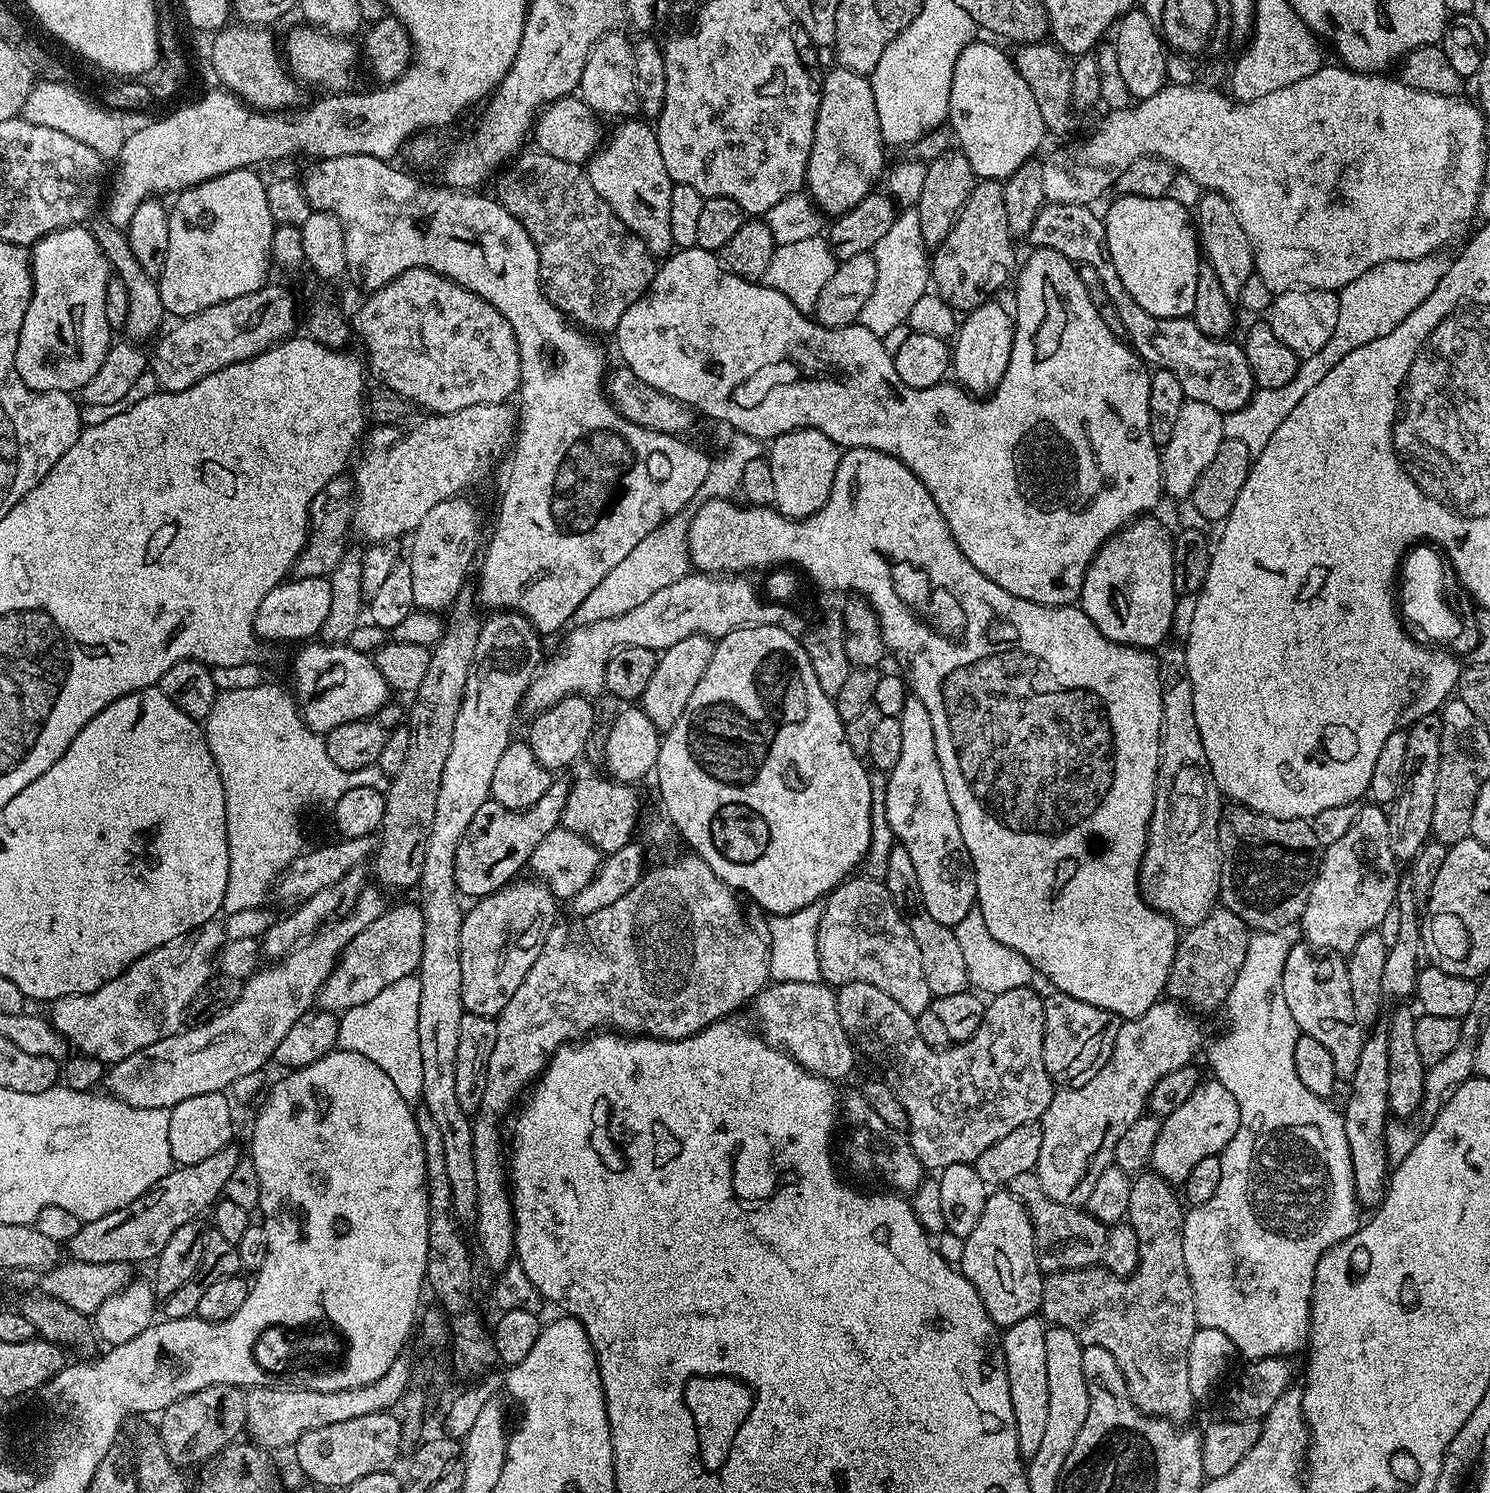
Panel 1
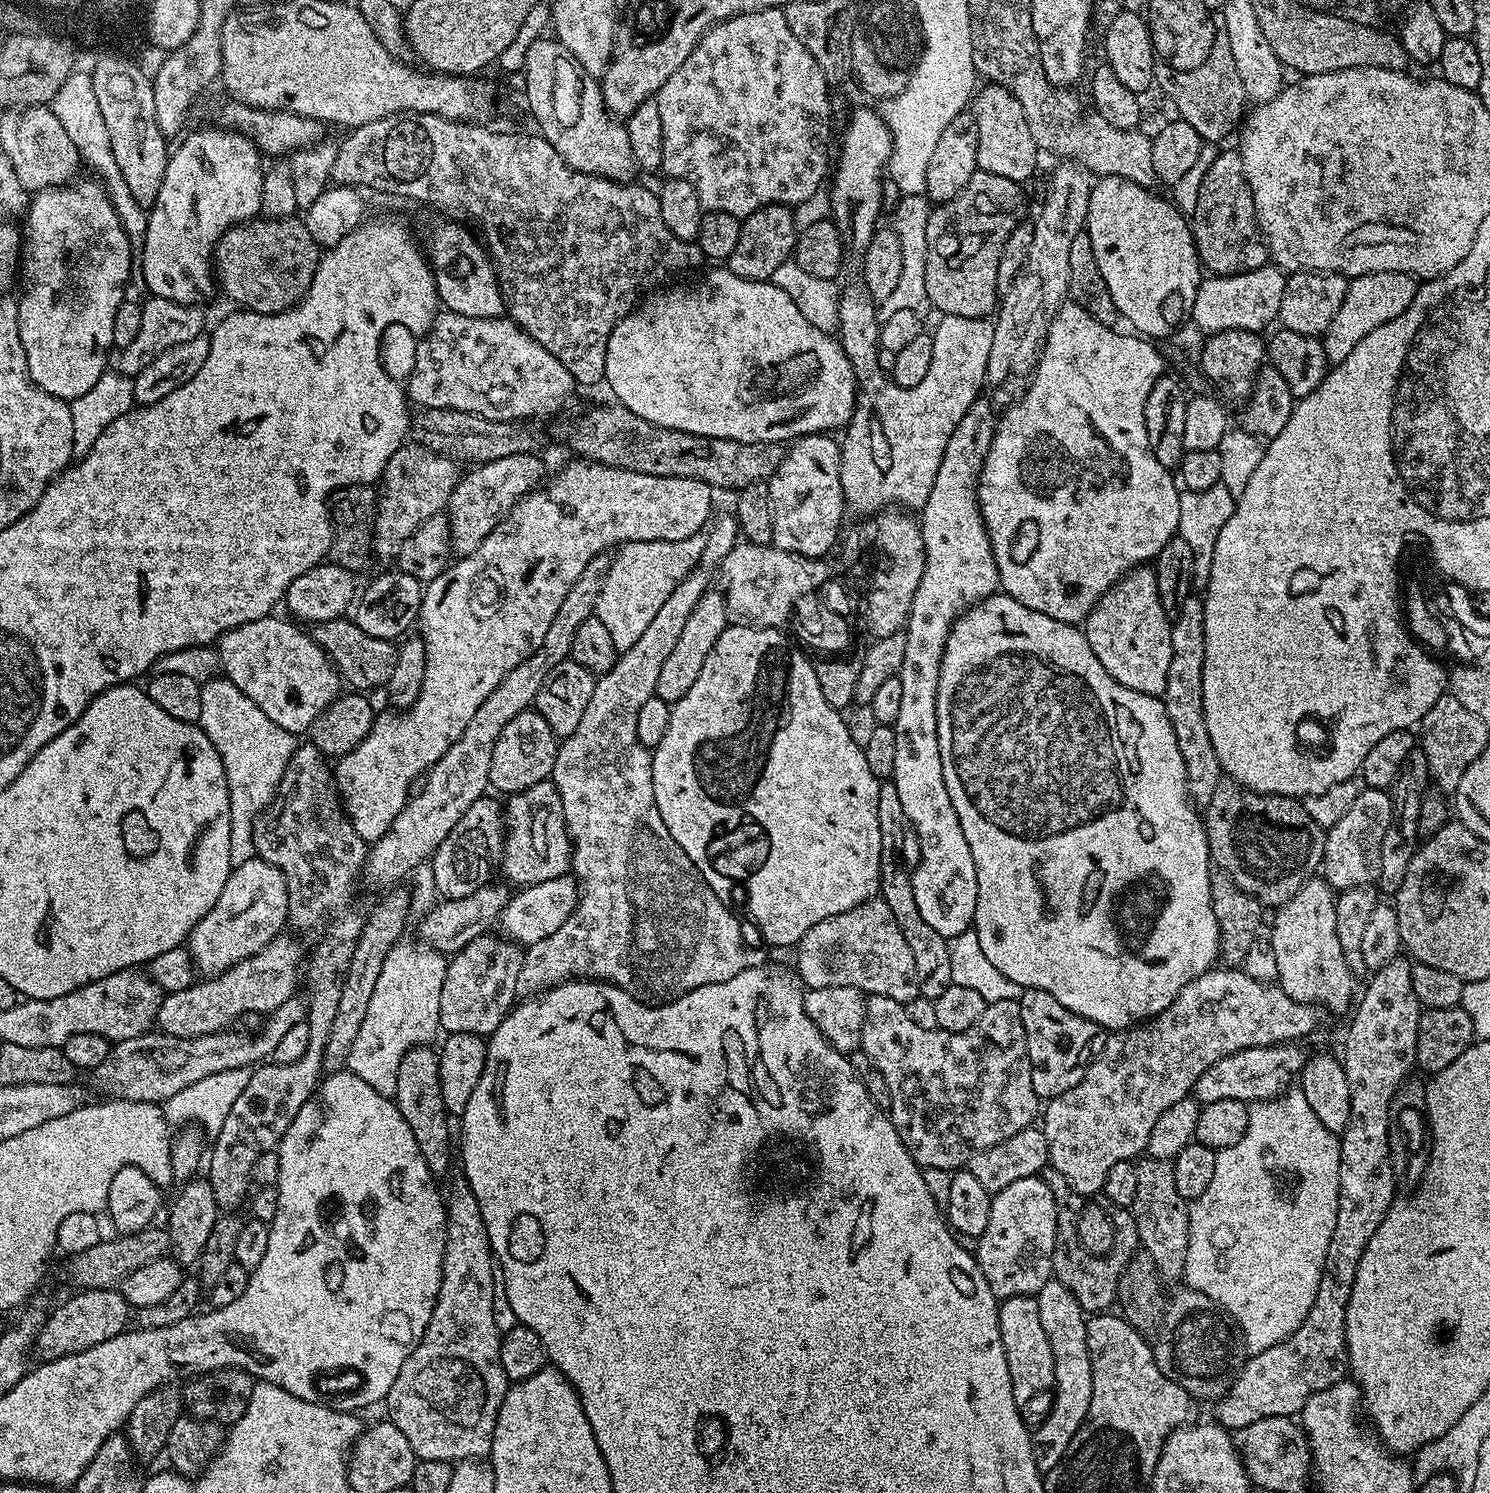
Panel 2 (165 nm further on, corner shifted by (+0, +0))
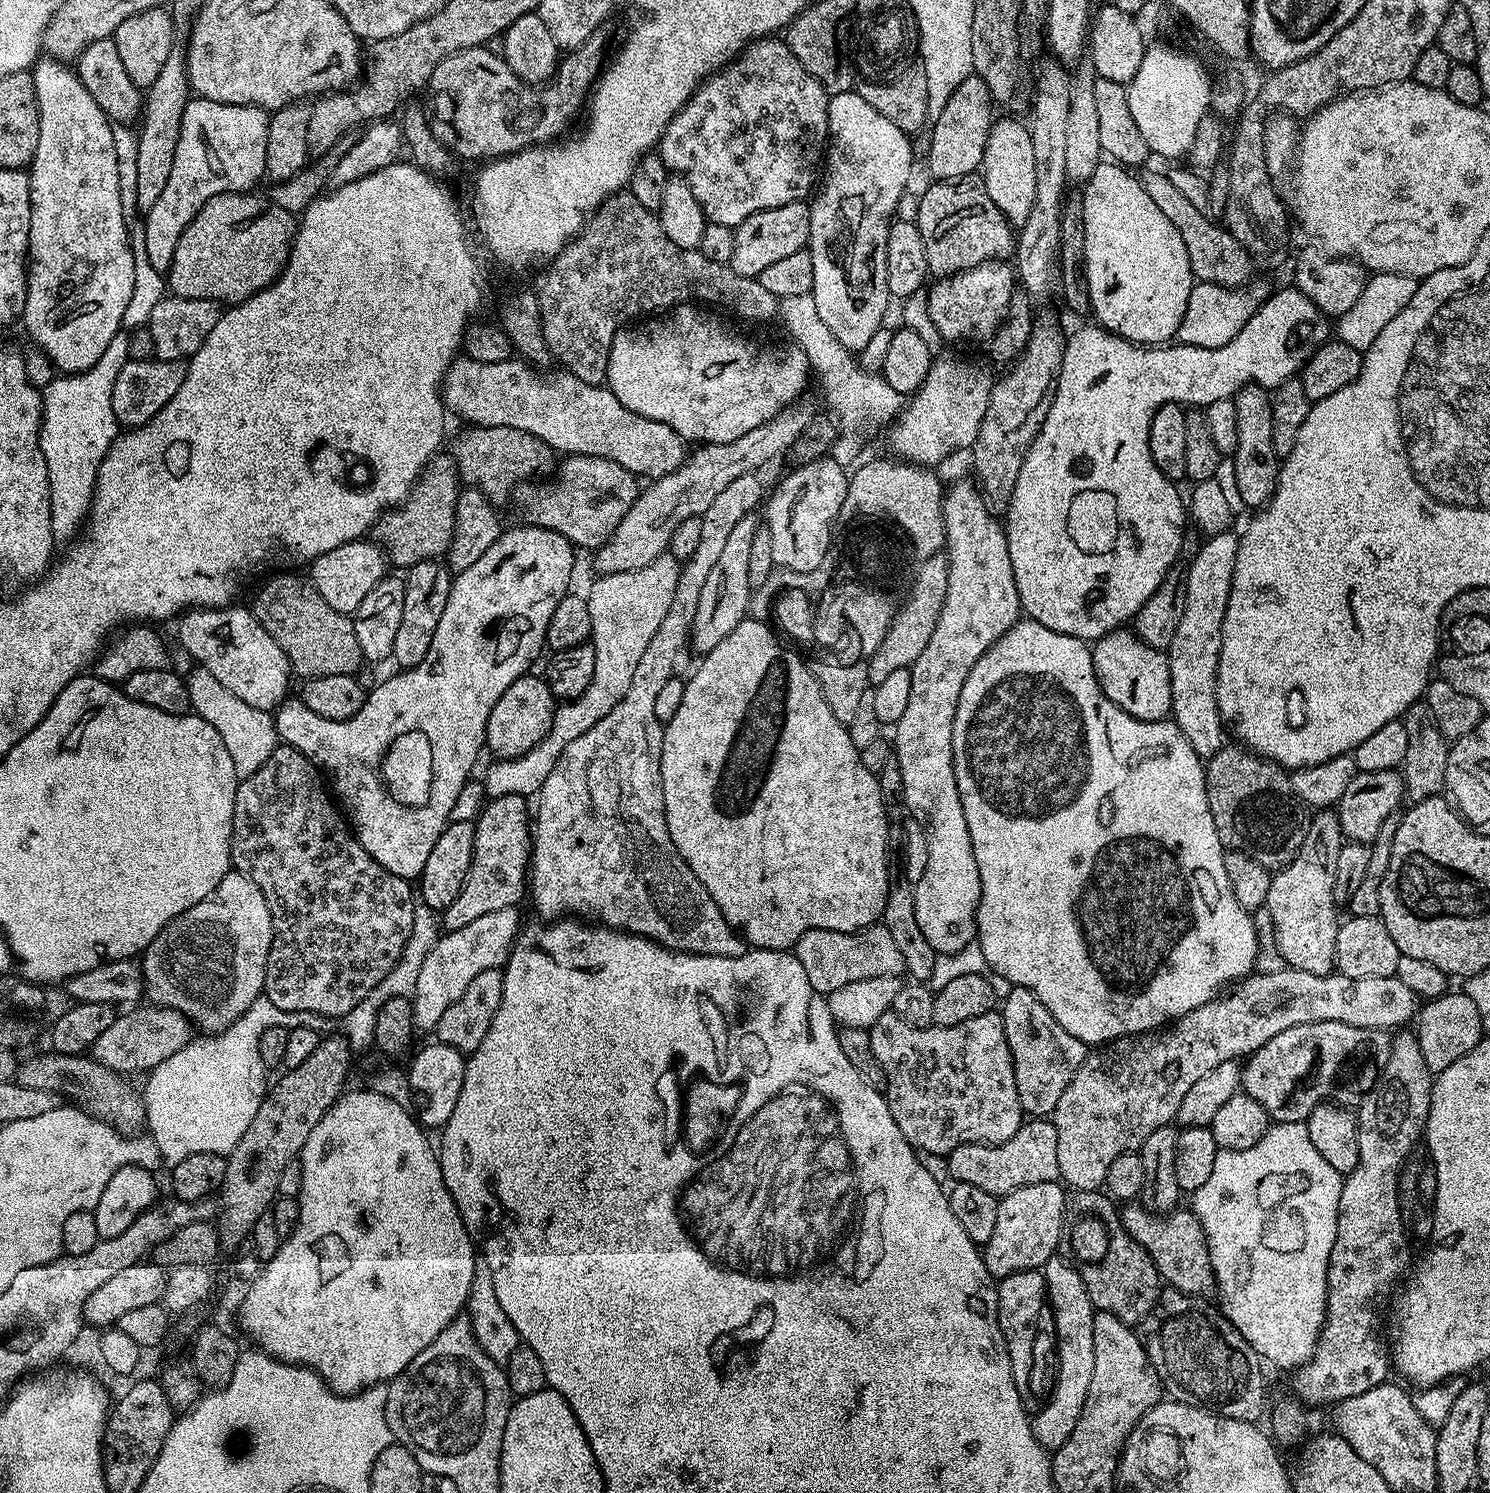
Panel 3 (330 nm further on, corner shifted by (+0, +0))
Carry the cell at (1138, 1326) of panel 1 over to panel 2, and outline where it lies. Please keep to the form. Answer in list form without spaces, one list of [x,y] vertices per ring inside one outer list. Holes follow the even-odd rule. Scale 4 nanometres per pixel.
[[[1144,1158],[1136,1164],[1136,1169],[1138,1170],[1138,1194],[1134,1194],[1130,1211],[1136,1218],[1140,1243],[1146,1246],[1150,1258],[1154,1258],[1156,1268],[1165,1281],[1179,1281],[1184,1275],[1186,1250],[1190,1242],[1189,1201],[1184,1200],[1182,1194],[1178,1194],[1171,1160]]]

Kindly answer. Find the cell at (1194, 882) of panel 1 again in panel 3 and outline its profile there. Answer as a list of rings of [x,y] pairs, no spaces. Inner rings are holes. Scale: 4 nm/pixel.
[[[1227,530],[1216,536],[1209,536],[1201,543],[1197,554],[1186,564],[1186,610],[1182,610],[1182,622],[1178,622],[1178,631],[1174,642],[1166,649],[1170,666],[1170,694],[1172,695],[1171,719],[1182,730],[1186,742],[1194,749],[1200,759],[1207,761],[1220,748],[1225,747],[1226,725],[1220,719],[1216,701],[1216,675],[1218,674],[1218,654],[1222,648],[1222,622],[1226,618],[1226,602],[1230,598],[1230,582],[1234,578],[1234,558],[1238,556],[1240,545],[1237,533]]]

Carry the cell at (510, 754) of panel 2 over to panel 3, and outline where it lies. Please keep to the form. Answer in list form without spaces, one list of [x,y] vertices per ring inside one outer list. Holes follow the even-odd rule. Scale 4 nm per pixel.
[[[525,674],[519,676],[509,688],[494,702],[494,710],[490,710],[490,718],[486,722],[484,742],[487,751],[493,757],[501,760],[518,758],[528,750],[534,750],[542,738],[552,728],[552,719],[558,707],[558,701],[552,695],[547,679],[543,675],[532,676]]]

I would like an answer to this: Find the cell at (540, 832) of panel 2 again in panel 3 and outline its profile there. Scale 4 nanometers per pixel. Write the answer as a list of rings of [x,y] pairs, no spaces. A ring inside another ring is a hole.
[[[506,794],[502,798],[494,798],[488,800],[485,803],[485,808],[481,810],[480,817],[475,817],[474,823],[476,829],[474,830],[474,854],[472,855],[472,861],[470,862],[470,870],[466,874],[463,884],[460,885],[458,890],[458,898],[454,898],[454,902],[450,902],[450,906],[443,909],[442,912],[442,924],[445,929],[449,932],[454,930],[462,930],[462,926],[467,926],[470,922],[474,922],[477,918],[482,918],[482,914],[494,914],[494,910],[506,910],[507,908],[517,907],[521,902],[520,899],[525,899],[526,896],[526,881],[530,876],[530,857],[532,855],[532,833],[533,829],[530,827],[530,804],[525,797],[519,796],[518,794]]]

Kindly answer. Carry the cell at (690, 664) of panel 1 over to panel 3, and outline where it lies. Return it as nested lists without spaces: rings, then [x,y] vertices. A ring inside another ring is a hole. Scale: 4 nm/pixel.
[[[755,515],[741,518],[729,535],[720,557],[714,561],[714,567],[706,582],[702,582],[698,594],[698,610],[694,610],[694,622],[690,633],[690,648],[697,654],[714,650],[734,626],[738,626],[749,615],[752,594],[754,589],[750,586],[750,553],[754,534],[762,526],[761,521],[755,520]]]

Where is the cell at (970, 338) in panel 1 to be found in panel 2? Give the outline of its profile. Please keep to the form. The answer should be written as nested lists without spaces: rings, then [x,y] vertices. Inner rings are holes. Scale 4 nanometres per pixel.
[[[991,399],[975,400],[962,414],[962,422],[954,426],[950,442],[946,442],[946,454],[942,454],[942,466],[938,466],[938,478],[930,490],[930,498],[918,516],[922,542],[926,550],[926,562],[922,570],[922,582],[914,590],[914,602],[910,606],[908,622],[903,629],[906,634],[906,654],[902,661],[899,677],[902,682],[902,699],[895,722],[897,746],[895,747],[894,770],[891,783],[898,786],[898,798],[906,814],[911,831],[916,831],[920,843],[920,861],[911,869],[914,898],[918,901],[918,911],[926,921],[926,926],[938,930],[946,938],[951,938],[972,928],[974,910],[978,902],[978,874],[974,870],[974,854],[966,846],[966,834],[962,834],[962,822],[954,814],[954,802],[946,794],[946,782],[942,778],[942,754],[938,750],[938,718],[936,703],[938,678],[942,666],[942,654],[948,641],[952,625],[968,609],[980,604],[987,596],[997,595],[1000,588],[998,566],[994,562],[994,550],[990,546],[988,531],[980,513],[980,502],[976,490],[980,486],[980,475],[984,472],[986,454],[990,454],[992,439],[996,433],[998,412]]]

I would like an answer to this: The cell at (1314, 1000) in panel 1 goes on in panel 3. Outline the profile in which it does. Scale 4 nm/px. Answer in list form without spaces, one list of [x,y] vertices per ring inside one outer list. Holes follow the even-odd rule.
[[[1317,811],[1309,819],[1306,838],[1302,842],[1300,851],[1285,868],[1279,869],[1273,875],[1270,882],[1270,894],[1266,907],[1270,910],[1270,918],[1274,918],[1274,934],[1278,942],[1278,950],[1282,954],[1285,965],[1289,968],[1301,968],[1310,974],[1327,976],[1336,967],[1334,942],[1338,927],[1338,919],[1336,920],[1338,905],[1334,898],[1334,878],[1341,845],[1340,819],[1336,817],[1335,811]]]

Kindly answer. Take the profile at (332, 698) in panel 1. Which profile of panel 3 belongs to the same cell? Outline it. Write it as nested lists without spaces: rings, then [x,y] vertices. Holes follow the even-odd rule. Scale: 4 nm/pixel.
[[[247,607],[236,608],[193,608],[179,617],[180,644],[195,663],[204,667],[224,692],[234,694],[234,698],[242,698],[250,706],[258,706],[258,710],[272,712],[284,703],[288,692],[288,676],[290,669],[288,659],[266,634],[266,630],[252,615]]]

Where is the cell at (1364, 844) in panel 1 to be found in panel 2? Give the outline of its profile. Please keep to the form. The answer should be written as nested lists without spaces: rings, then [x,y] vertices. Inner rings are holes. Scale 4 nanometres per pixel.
[[[1365,787],[1362,794],[1334,822],[1332,828],[1327,829],[1324,837],[1324,863],[1322,865],[1323,879],[1333,890],[1343,890],[1362,886],[1375,885],[1380,878],[1382,866],[1382,838],[1386,838],[1386,830],[1392,821],[1392,798],[1385,789]]]

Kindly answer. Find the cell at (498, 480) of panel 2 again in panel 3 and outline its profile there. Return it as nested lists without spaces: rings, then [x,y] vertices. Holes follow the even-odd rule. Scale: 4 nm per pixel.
[[[569,455],[565,460],[568,461],[559,465],[554,478],[537,483],[537,488],[532,482],[519,485],[514,501],[529,525],[560,532],[577,549],[598,549],[614,534],[618,522],[626,518],[626,510],[634,506],[642,491],[641,485],[636,485],[637,477],[630,470],[610,458]]]

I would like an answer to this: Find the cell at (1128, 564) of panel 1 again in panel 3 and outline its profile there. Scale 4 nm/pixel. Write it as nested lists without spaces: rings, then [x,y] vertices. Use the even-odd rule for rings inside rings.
[[[1117,630],[1106,634],[1091,645],[1092,665],[1100,689],[1126,714],[1139,720],[1163,720],[1171,713],[1170,666],[1168,657],[1159,648],[1146,646],[1131,630]]]

